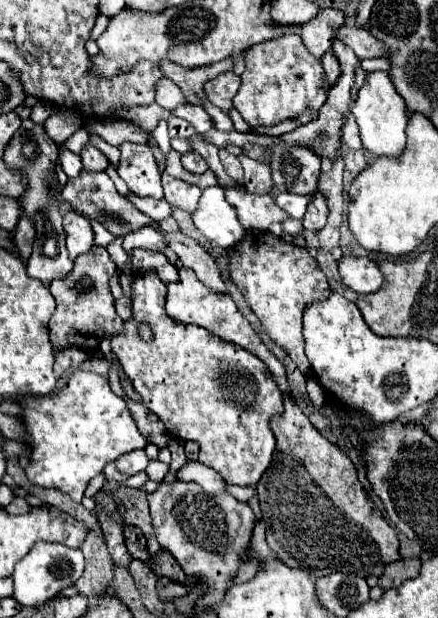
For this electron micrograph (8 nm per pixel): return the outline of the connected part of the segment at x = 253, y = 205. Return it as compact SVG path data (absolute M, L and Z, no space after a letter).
M245 189L241 191L225 191L227 201L235 207L237 215L239 215L239 223L251 231L265 231L271 223L279 221L279 215L285 215L285 211L281 211L275 203L273 203L273 195L253 195L247 193Z

